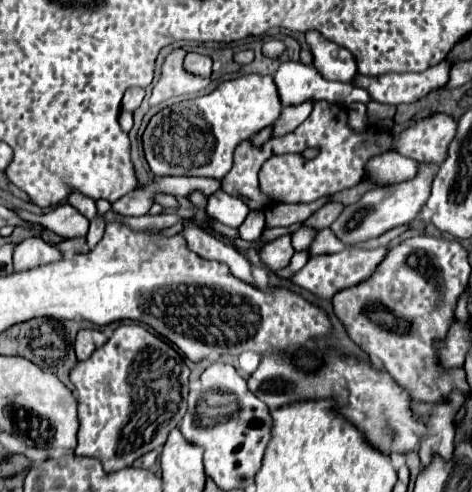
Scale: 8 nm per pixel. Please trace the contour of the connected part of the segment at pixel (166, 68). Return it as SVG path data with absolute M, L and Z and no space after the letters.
M175 49L165 57L163 67L161 67L161 77L153 87L149 105L163 103L165 99L175 97L175 95L197 93L209 85L211 79L201 79L201 77L193 77L185 73L183 57L185 57L185 49Z

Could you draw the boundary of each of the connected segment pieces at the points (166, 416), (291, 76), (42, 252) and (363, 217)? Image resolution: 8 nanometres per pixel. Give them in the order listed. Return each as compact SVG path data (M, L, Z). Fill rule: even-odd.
M137 323L119 325L109 341L93 351L93 355L85 361L77 361L69 379L77 389L79 401L79 433L77 433L77 455L89 455L103 461L105 471L131 467L135 459L141 455L161 447L173 427L183 421L187 413L187 395L189 395L189 367L183 357L161 337L147 331Z
M283 61L273 75L283 105L297 105L307 99L337 99L337 105L347 107L353 101L369 103L371 97L365 89L345 83L333 83L321 77L315 65L301 61Z
M33 235L29 239L23 239L13 253L13 267L15 271L25 271L31 267L41 267L45 263L61 261L63 253L49 243L45 243L41 237Z
M419 163L419 171L417 171L415 179L395 183L395 185L383 185L379 189L375 187L375 189L367 191L357 203L347 205L343 209L343 213L337 217L337 221L331 225L331 229L337 233L337 237L341 237L341 241L345 241L345 245L353 245L357 241L367 241L371 237L377 237L393 227L411 223L421 213L421 209L425 207L425 203L429 199L435 171L437 171L437 167L433 163Z

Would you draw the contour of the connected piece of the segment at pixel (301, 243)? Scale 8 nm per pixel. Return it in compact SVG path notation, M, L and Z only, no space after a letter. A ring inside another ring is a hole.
M300 227L294 233L296 234L292 235L293 248L295 251L304 251L308 249L318 231L309 227Z

